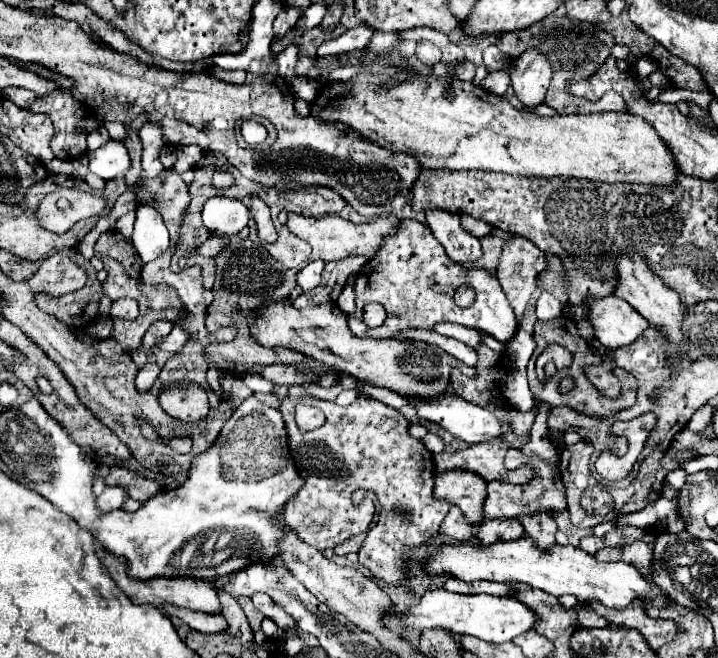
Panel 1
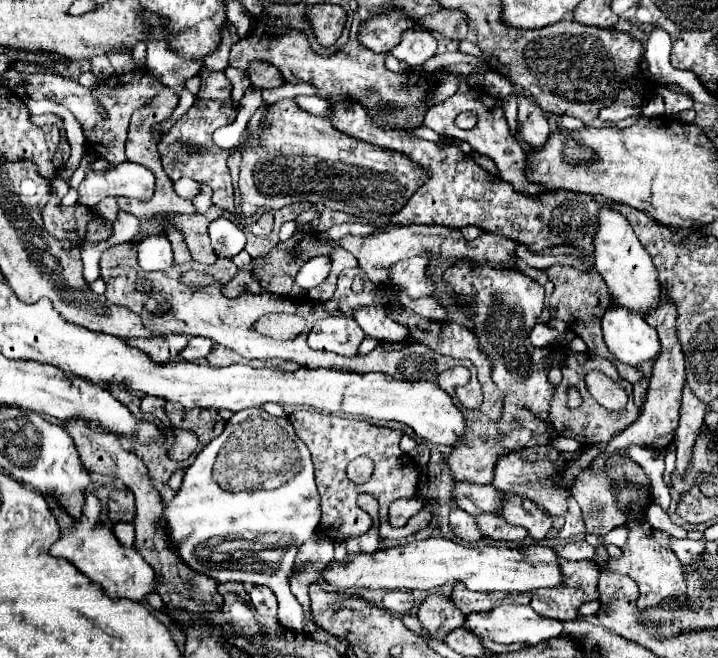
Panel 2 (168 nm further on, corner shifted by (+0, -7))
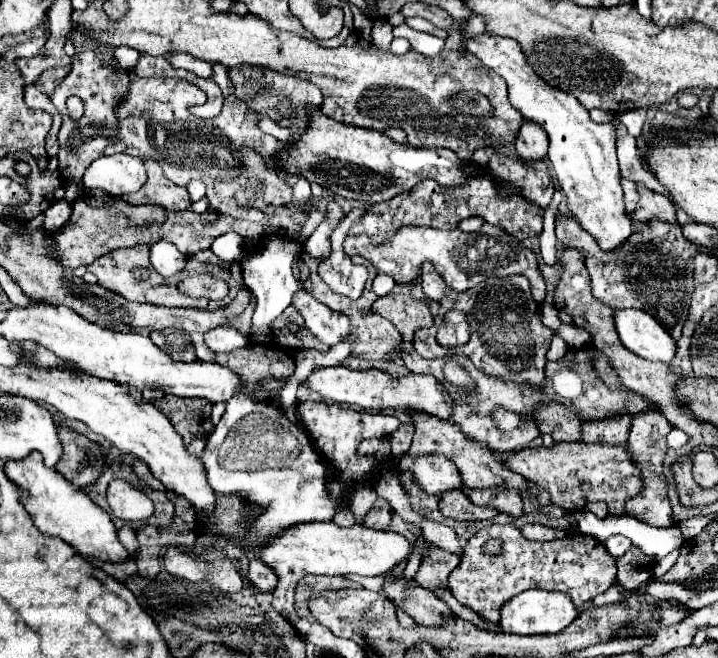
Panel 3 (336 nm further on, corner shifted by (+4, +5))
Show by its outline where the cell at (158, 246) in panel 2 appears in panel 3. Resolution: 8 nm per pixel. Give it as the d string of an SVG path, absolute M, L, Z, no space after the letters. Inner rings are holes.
M159 240L151 244L151 264L163 278L171 278L185 268L187 256L181 254L171 242Z

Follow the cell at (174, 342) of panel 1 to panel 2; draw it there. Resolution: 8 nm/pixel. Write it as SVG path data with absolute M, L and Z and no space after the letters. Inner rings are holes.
M191 338L189 344L187 344L187 348L181 350L181 358L187 360L187 362L195 362L195 360L205 358L211 350L213 350L213 340L207 340L207 338Z

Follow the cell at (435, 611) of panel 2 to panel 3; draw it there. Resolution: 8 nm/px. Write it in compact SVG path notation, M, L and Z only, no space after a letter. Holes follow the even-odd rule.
M429 544L429 556L423 556L419 572L415 574L415 582L427 590L445 588L447 576L451 574L453 568L459 566L459 562L461 562L461 556L445 552L435 544Z

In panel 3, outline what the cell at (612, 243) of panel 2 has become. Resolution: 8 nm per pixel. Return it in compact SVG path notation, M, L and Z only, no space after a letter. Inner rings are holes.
M479 34L475 38L467 38L469 52L475 54L485 66L495 70L505 82L509 92L509 102L513 108L517 108L525 118L539 124L547 136L549 136L549 160L553 164L553 170L557 174L557 180L567 196L567 208L575 216L575 220L597 240L601 250L615 250L619 248L631 234L631 220L625 214L623 206L623 190L621 190L621 176L619 176L619 164L617 164L617 152L615 152L615 126L613 122L607 124L595 124L589 118L589 110L585 110L579 100L571 92L561 92L557 88L551 88L545 84L529 66L527 56L521 52L521 46L513 38L501 38L501 36L489 36Z

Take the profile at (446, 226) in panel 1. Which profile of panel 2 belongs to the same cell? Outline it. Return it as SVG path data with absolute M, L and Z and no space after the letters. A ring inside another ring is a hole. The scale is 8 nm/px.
M469 262L453 264L445 270L443 278L457 288L459 294L467 294L469 300L475 298L471 300L471 312L477 338L493 358L493 382L505 394L499 436L505 436L515 420L537 436L553 430L549 422L549 400L553 394L547 380L549 352L545 348L531 348L529 344L529 330L535 326L537 316L543 310L543 286L515 268L489 268L487 264L473 266Z

